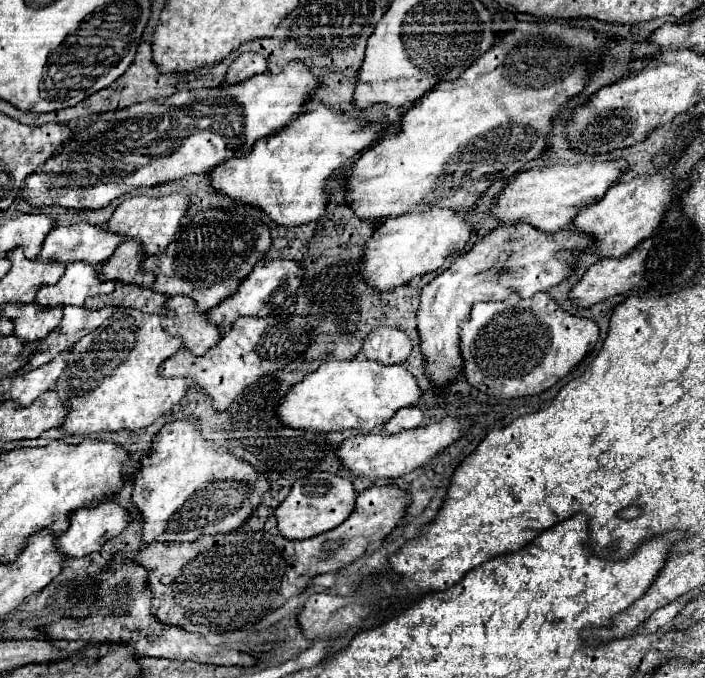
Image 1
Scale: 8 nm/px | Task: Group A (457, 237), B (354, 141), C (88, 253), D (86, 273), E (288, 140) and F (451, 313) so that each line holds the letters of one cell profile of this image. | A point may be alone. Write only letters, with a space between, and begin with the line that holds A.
A
B E
C
D
F

